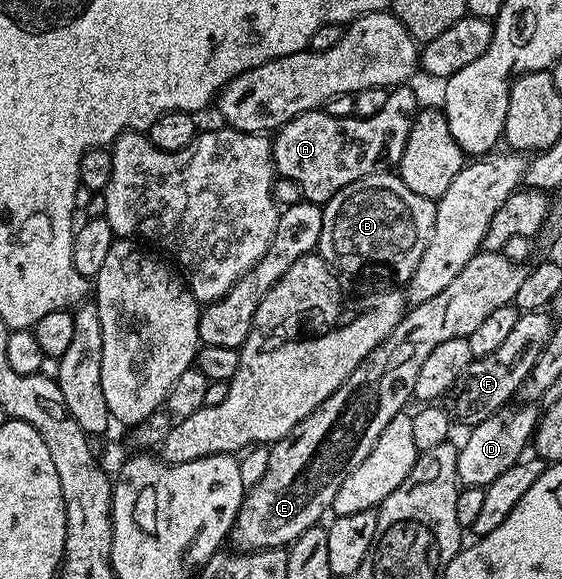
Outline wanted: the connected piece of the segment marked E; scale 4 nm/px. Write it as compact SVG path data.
M479 251L475 257L468 259L468 267L464 267L464 271L460 271L460 275L456 275L456 279L452 279L452 283L448 283L448 287L444 287L440 295L428 299L428 303L407 308L392 335L388 335L384 343L376 346L363 359L360 367L356 367L356 371L348 375L348 379L329 399L316 407L312 415L303 419L293 433L269 446L266 473L260 483L253 485L243 496L242 506L230 529L229 540L234 541L233 548L238 551L281 549L294 542L305 529L319 524L323 520L321 517L333 506L340 483L344 483L344 479L348 479L348 475L352 475L353 469L363 461L364 455L372 451L376 439L380 439L380 431L384 431L384 427L392 423L394 416L407 408L406 400L409 402L413 398L416 375L420 372L424 359L428 359L428 354L439 343L448 339L470 337L486 316L496 311L496 307L511 304L520 283L524 283L526 271L526 265L512 263L512 259L508 259L503 253Z

